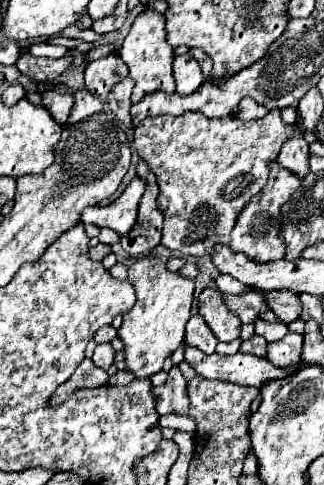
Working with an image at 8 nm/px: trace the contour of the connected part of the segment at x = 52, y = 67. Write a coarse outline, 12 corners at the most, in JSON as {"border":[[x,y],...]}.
{"border":[[24,51],[16,67],[34,83],[54,81],[72,55],[62,59],[34,57]]}

